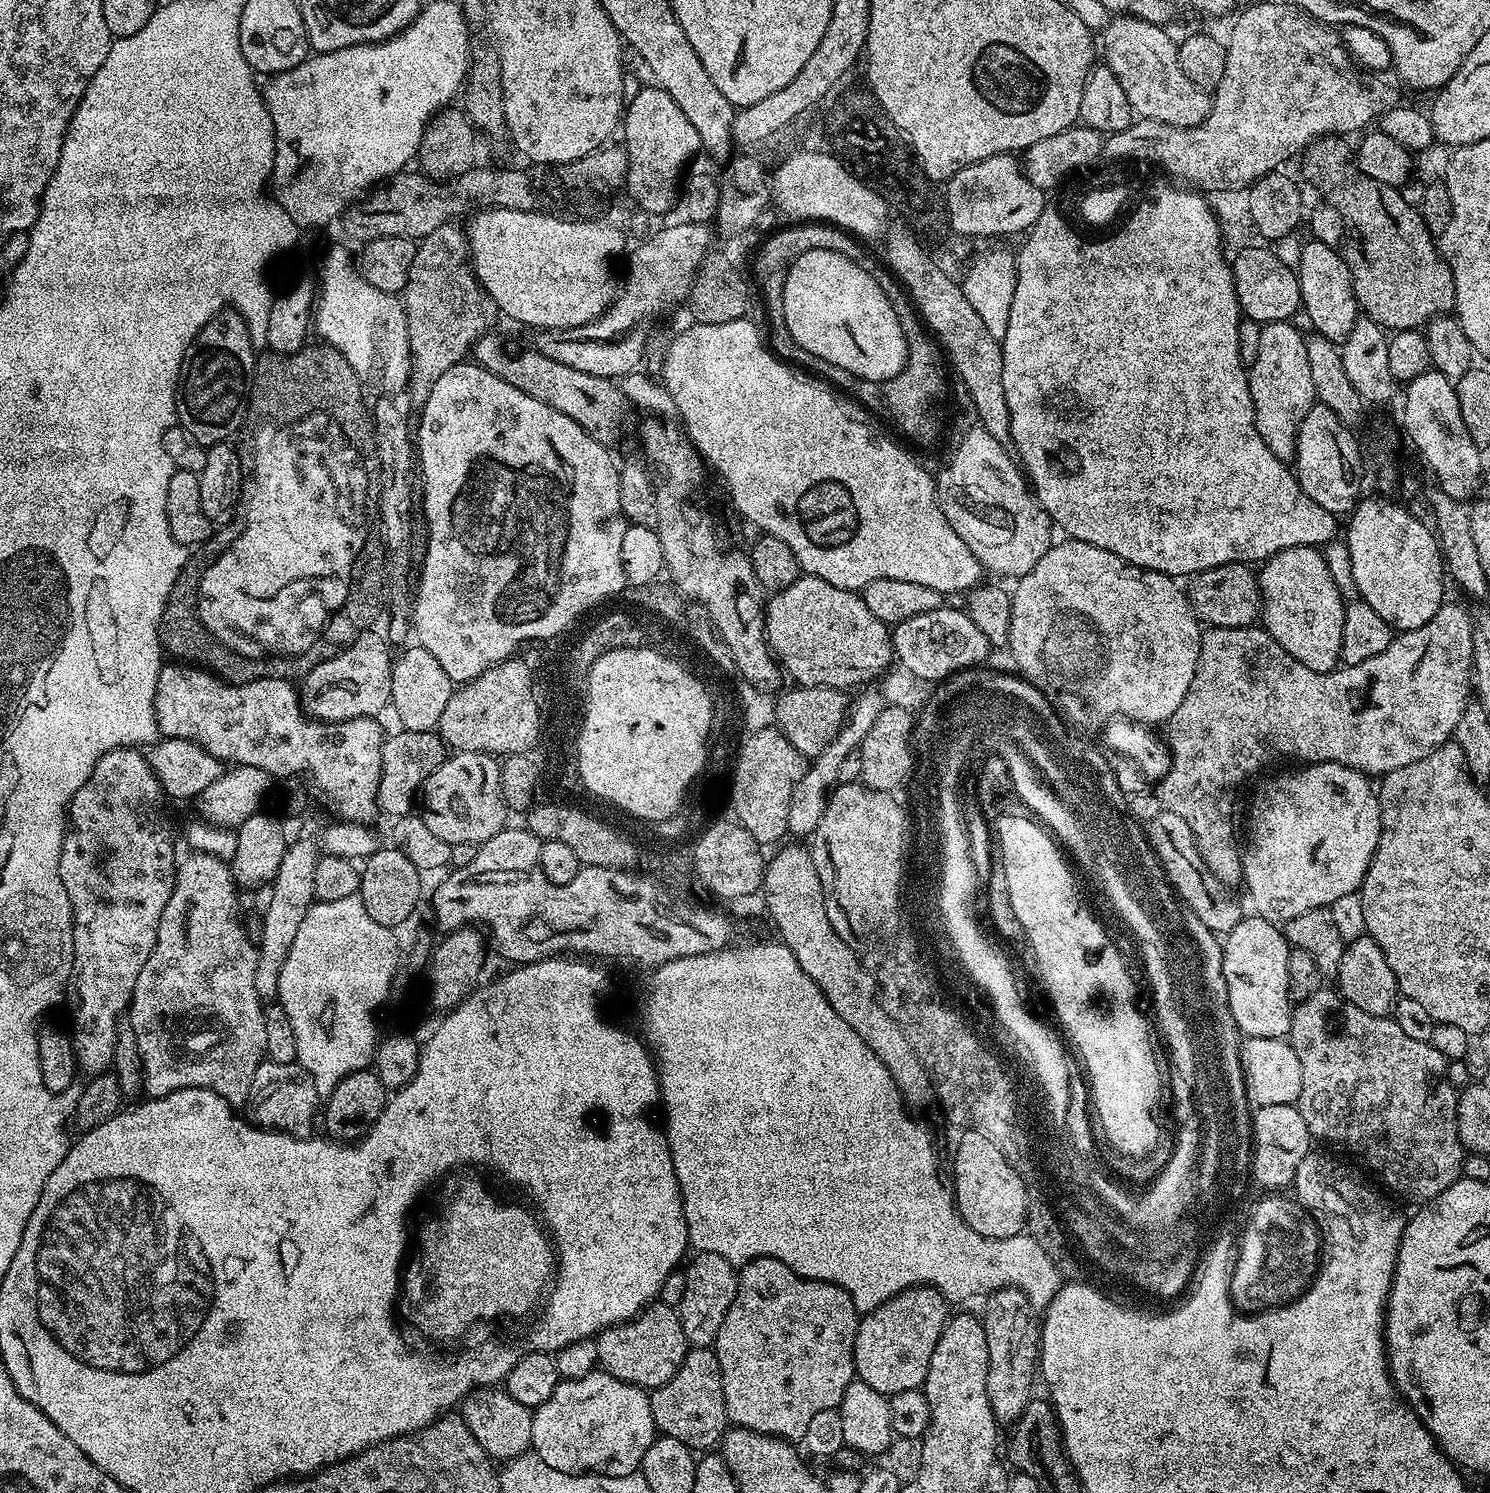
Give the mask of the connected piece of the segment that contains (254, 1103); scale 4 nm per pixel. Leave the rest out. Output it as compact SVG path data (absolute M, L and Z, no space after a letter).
M265 1058L258 1070L254 1070L254 1082L250 1082L246 1116L251 1123L259 1127L289 1132L291 1136L304 1138L313 1131L312 1123L315 1120L317 1123L318 1113L322 1108L322 1097L314 1086L312 1075L298 1062L289 1060Z

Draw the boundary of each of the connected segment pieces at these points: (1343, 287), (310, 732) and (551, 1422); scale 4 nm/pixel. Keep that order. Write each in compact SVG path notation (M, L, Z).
M1309 239L1307 243L1308 245L1300 252L1300 264L1298 263L1296 268L1296 277L1300 283L1300 303L1314 322L1312 332L1315 335L1333 342L1343 342L1350 334L1350 330L1354 330L1354 322L1358 319L1358 305L1348 263L1337 249L1326 246L1326 242Z
M168 663L161 667L158 674L154 700L156 721L165 737L173 736L194 742L214 754L221 762L232 766L258 766L258 770L266 770L273 778L308 772L307 779L310 784L312 779L311 787L314 792L316 787L321 802L333 812L333 817L341 821L371 825L374 821L372 819L381 815L376 799L382 774L382 750L386 731L379 724L379 719L363 716L333 724L326 720L314 720L302 707L301 693L292 689L295 688L293 681L262 678L247 680L244 684L229 684L227 680L191 663Z
M603 1370L577 1380L561 1380L554 1394L532 1413L531 1451L542 1458L546 1466L554 1466L554 1470L597 1476L631 1476L641 1467L643 1455L658 1436L648 1397L645 1389L622 1382Z

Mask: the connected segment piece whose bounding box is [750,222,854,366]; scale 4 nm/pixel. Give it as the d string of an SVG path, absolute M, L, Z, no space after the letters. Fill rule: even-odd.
M823 222L793 223L773 231L768 237L770 238L765 244L763 241L755 249L754 259L750 264L750 272L754 280L756 276L757 282L760 283L760 292L764 295L765 306L768 307L768 328L772 331L772 340L770 336L772 351L780 357L781 361L787 362L792 366L799 366L803 360L808 360L808 352L802 350L802 346L789 341L788 334L784 331L784 315L780 313L788 268L799 256L806 254L806 250L814 250L815 248L848 250L854 240L844 229L838 228L834 224Z

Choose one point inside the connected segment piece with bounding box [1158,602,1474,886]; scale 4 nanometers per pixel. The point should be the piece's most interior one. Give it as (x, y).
(1250, 703)

